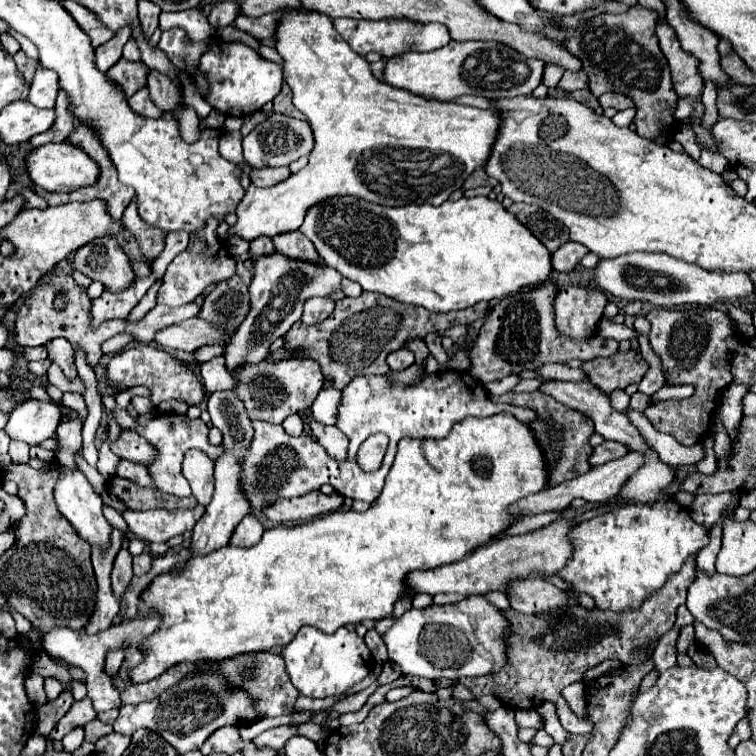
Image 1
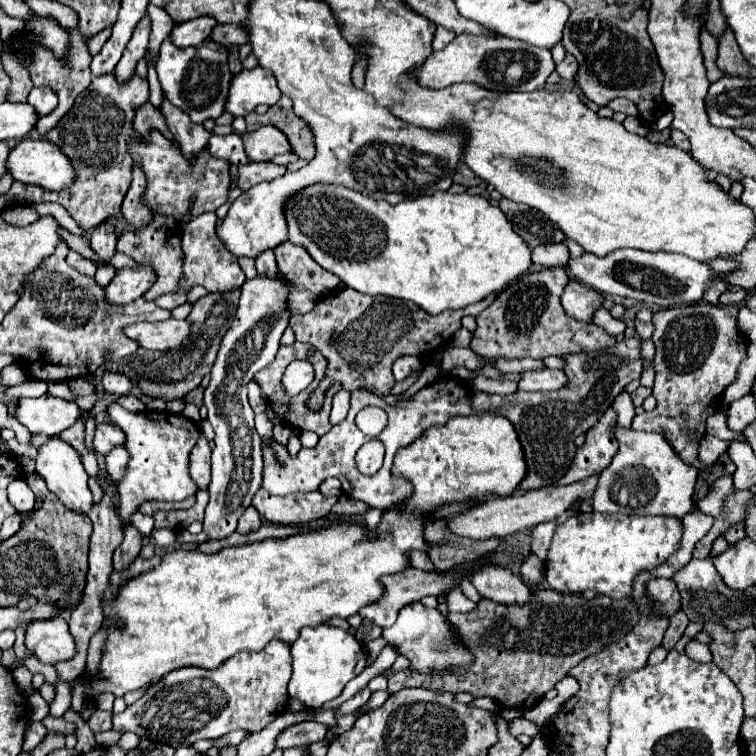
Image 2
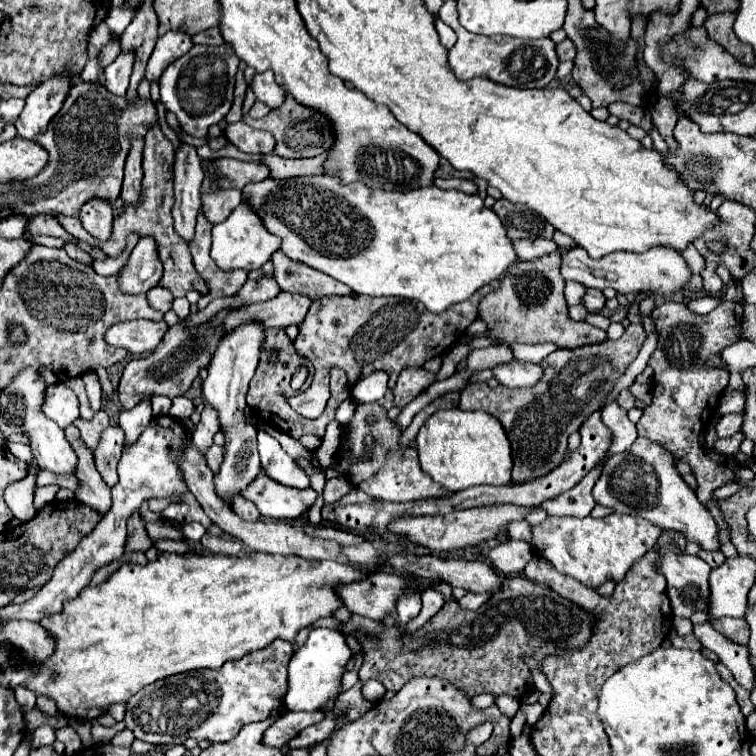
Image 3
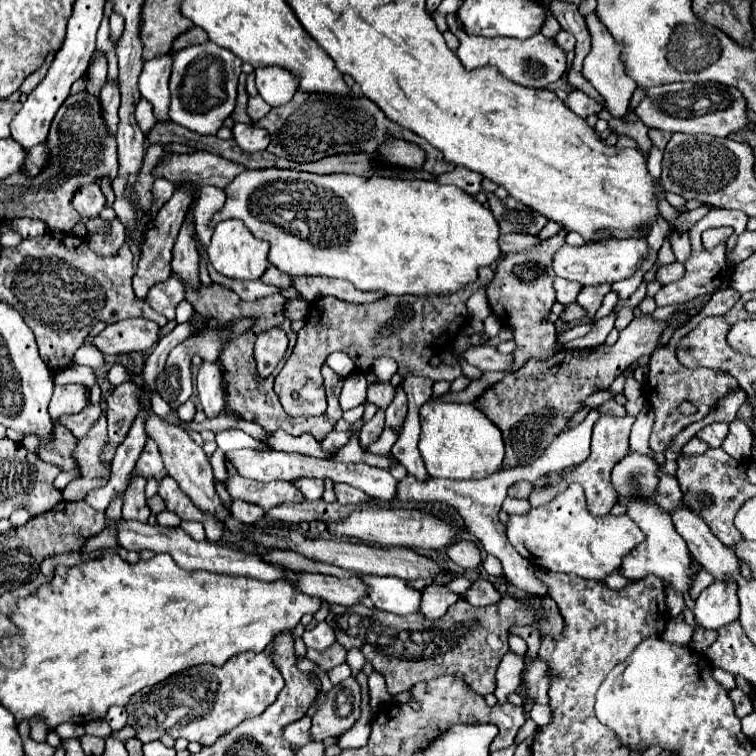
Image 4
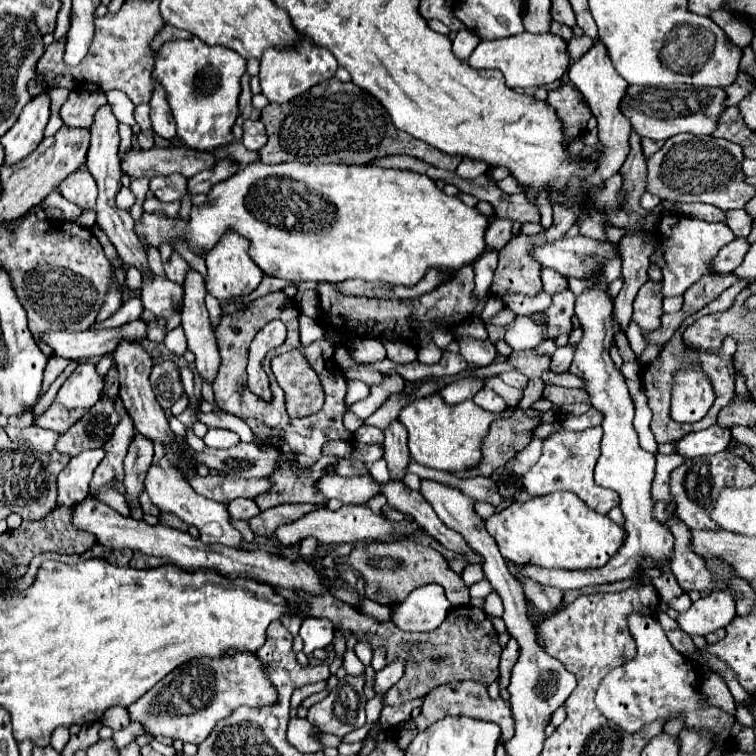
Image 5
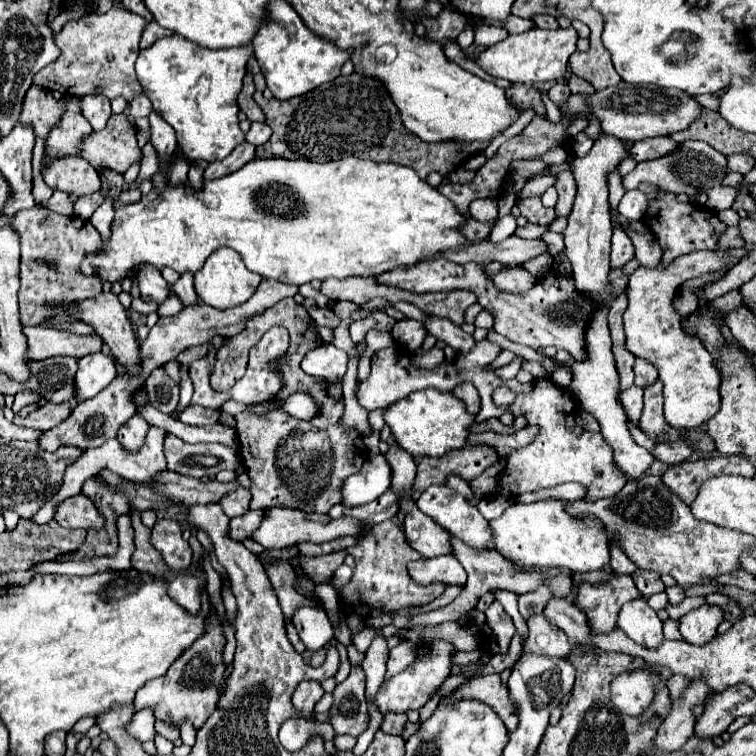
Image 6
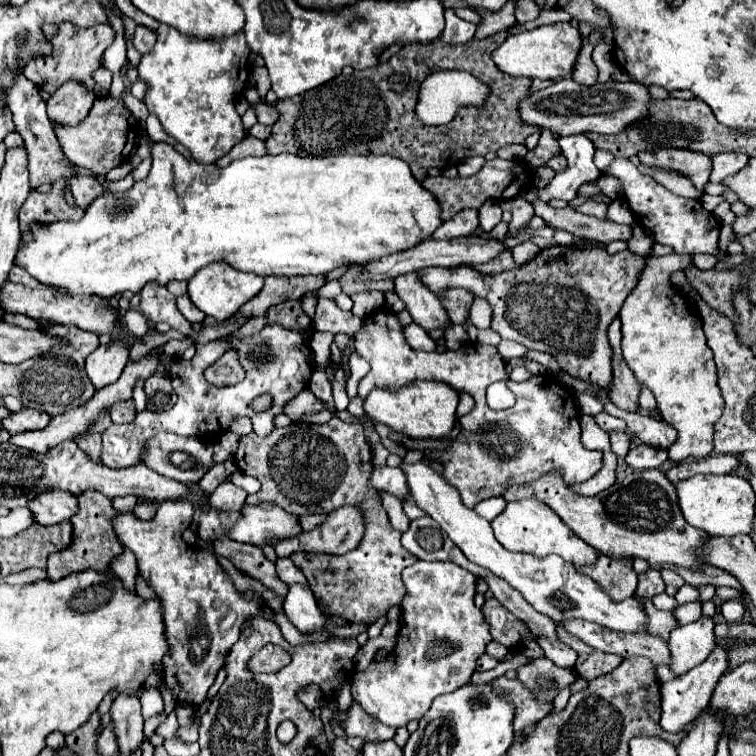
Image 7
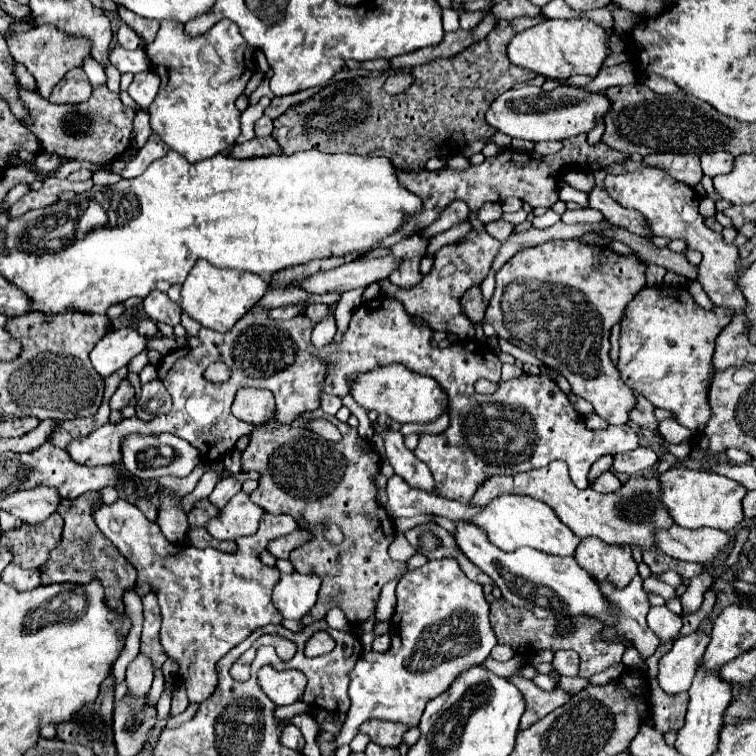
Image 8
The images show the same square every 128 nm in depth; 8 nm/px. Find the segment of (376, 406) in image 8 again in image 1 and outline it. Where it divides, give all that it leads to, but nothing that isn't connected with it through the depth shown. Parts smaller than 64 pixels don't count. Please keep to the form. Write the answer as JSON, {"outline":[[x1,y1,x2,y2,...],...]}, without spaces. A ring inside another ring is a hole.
{"outline":[[500,412,488,418,466,418,464,422,456,424,452,428,452,432,442,438,442,440,414,440,414,438,404,438,398,442,398,454,396,460,386,476,386,486,382,490,382,494,376,498,376,502,372,502,372,506,364,512,358,514,354,510,336,510,330,512,322,518,314,518,310,522,304,524,296,524,296,526,276,526,276,528,268,528,262,536,262,540,252,546,252,548,232,548,232,546,224,546,212,554,200,556,196,560,190,560,186,564,186,568,182,572,166,572,154,578,154,582,144,590,142,594,142,602,138,606,140,614,146,614,150,610,158,610,162,614,162,628,160,632,156,632,156,636,150,636,144,644,140,644,140,648,144,650,144,660,140,666,136,666,134,672,134,682,148,682,156,676,160,676,166,668,170,668,176,662,200,662,200,660,224,660,228,656,236,656,242,652,256,652,256,650,272,650,272,648,282,648,286,646,292,636,296,636,296,632,300,630,300,626,310,624,326,634,336,632,342,626,348,624,360,624,364,620,382,620,386,616,392,614,394,604,398,600,402,600,408,594,406,588,406,576,414,570,428,570,428,568,436,568,442,564,450,564,450,562,458,562,464,556,468,556,470,552,474,552,476,548,492,542,494,538,498,538,504,530,508,530,518,516,512,516,512,512,508,512,510,506,514,506,518,500,522,500,528,494,536,494,542,492,544,488,548,488,550,482,550,474,546,468,546,456,544,450,534,434,534,430,528,424,522,424,520,420,516,420,516,416,508,414,508,412]]}

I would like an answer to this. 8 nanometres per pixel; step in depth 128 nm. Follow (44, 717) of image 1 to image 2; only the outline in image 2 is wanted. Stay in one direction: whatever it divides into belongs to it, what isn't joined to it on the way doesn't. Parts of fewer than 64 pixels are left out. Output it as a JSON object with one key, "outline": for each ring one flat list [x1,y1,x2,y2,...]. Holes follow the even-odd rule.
{"outline":[[46,716,44,720,42,720,42,724,46,726,46,730,48,732,66,732,66,734,70,734,70,732,74,732,74,724,68,724,68,722,64,722,62,718,54,718,54,716]]}

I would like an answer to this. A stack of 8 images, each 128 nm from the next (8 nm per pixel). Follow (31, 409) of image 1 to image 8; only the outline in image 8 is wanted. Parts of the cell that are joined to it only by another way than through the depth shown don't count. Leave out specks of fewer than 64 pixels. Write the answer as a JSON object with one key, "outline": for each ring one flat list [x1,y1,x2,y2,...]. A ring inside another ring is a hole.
{"outline":[[128,326,104,336,90,352,90,360,94,370,102,378,108,378,110,374,126,366,144,348,146,348,146,338,142,338,136,332,136,328]]}

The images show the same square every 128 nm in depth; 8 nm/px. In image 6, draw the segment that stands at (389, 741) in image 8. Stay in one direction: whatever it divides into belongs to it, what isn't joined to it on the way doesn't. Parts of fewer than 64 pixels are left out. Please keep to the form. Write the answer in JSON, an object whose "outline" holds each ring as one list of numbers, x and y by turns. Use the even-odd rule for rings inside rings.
{"outline":[[352,666,350,676,344,682,336,684,332,696,334,704,328,710,328,716,336,734,362,734,368,726,368,710,364,700,364,670,360,666]]}

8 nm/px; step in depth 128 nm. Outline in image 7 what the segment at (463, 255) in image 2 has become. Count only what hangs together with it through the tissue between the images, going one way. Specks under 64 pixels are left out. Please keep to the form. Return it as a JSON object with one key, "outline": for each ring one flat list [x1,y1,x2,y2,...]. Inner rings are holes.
{"outline":[[154,142,152,144,152,170,146,180,136,182,132,190,128,192,106,192,104,196,96,198,92,206,86,210,84,218,80,222,56,222,52,226,32,226,34,240,24,246,20,242,20,250,16,256,16,264,24,266,36,280,44,284,58,286,66,290,68,294,96,294,102,298,110,298,114,294,122,294,126,290,140,292,146,282,156,280,160,284,166,284,168,280,190,280,200,268,204,268,210,262,226,260,234,268,242,272,254,272,260,276,318,276,328,274,342,266,366,266,374,260,380,260,390,254,398,254,404,250,410,250,418,246,420,242,432,238,432,232,442,224,440,218,440,202,436,196,432,196,428,190,422,188,422,184,412,176,410,166,404,164,404,160,396,160,394,156,326,156,326,158,300,158,300,156,262,156,262,158,244,158,236,160,226,168,216,168,214,164,208,164,204,168,192,168,192,162,186,160,180,152,174,150,168,142]]}

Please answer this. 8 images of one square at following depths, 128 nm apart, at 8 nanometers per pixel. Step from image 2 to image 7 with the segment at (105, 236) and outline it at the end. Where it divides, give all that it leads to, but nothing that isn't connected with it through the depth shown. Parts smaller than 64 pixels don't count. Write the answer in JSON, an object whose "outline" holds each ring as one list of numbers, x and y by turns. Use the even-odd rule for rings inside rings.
{"outline":[[20,76,20,80,16,80,16,84,12,86,12,90,8,90,8,100,6,100,8,108,12,110,14,116,14,124,18,134,22,136,26,150,28,150,28,170,30,170,30,184,32,190,38,188,40,184,54,184,56,180,72,180,76,178,76,170,74,164,64,156,64,152,60,150,60,142,56,140,54,134,54,126,52,120,46,114,46,102,42,100,38,88,26,80,24,76]]}

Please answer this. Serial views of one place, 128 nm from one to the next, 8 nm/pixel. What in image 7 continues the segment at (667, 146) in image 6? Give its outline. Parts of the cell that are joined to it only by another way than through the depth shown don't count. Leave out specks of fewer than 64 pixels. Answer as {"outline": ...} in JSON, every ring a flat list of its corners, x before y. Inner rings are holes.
{"outline":[[660,148,652,152,640,152,640,162,652,168,672,168,676,172,688,172,692,176,692,184,698,192,706,190,708,178,712,174,712,158,704,154,696,154,686,148]]}

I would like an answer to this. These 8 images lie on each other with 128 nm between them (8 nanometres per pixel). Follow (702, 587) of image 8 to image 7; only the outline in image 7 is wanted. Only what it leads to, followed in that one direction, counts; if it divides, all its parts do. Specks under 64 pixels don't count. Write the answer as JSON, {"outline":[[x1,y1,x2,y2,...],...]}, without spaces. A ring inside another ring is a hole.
{"outline":[[688,602,688,604,682,604,678,606,674,612,674,618,676,622,682,626,682,624,688,624,692,620,696,620,698,616,702,616,702,610,700,610,700,602]]}

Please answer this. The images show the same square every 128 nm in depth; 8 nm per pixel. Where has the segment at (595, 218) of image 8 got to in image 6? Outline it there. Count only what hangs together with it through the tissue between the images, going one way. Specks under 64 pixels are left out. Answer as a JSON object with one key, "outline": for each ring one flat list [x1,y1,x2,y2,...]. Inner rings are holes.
{"outline":[[638,189,627,191,618,206,618,212,632,222,644,218,646,210,648,210,648,196]]}

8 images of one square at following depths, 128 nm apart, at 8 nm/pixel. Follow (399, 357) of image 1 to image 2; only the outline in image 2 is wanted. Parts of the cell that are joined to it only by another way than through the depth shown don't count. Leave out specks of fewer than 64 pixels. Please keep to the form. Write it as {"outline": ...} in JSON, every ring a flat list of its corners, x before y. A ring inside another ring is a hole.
{"outline":[[400,356,400,358,394,362,394,378,396,378,398,382,404,380,412,370,422,370,420,358,416,358,416,356]]}

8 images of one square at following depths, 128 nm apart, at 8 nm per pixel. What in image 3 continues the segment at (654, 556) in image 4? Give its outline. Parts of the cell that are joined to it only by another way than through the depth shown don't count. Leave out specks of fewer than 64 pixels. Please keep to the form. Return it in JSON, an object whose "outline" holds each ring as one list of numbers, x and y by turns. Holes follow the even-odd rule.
{"outline":[[668,552,662,560,660,572,666,576,666,594,672,604,672,612,682,618,690,618,696,610,708,614,710,604,710,566,698,556,678,556]]}

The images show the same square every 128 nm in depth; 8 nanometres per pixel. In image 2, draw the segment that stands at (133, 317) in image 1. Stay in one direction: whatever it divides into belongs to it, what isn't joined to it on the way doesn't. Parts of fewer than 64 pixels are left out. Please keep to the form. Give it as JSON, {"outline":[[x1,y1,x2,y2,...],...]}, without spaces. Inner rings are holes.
{"outline":[[154,216,154,222,144,228,144,232,122,232,118,238,118,252,124,252,128,256,132,256,136,262,150,266,158,280,154,282,154,286,144,294,144,300,156,300,160,294,168,294,174,292,178,288,178,280,182,276,182,248,180,248,180,224,176,224,176,220,164,220,162,216]]}

